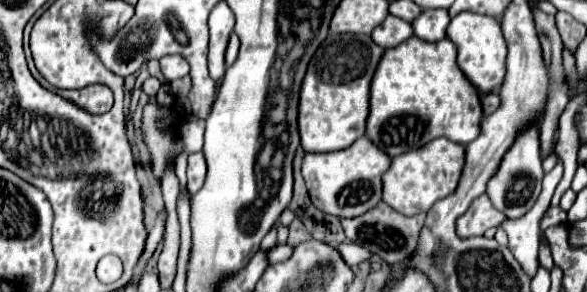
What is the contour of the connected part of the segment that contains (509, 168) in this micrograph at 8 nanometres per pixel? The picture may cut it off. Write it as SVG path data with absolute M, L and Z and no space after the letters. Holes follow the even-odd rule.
M529 127L529 131L525 131L525 133L519 131L519 133L517 133L513 145L511 145L511 147L507 149L507 153L503 155L503 159L501 159L495 175L493 175L493 177L489 179L489 183L487 183L487 193L489 193L489 199L491 199L493 207L497 207L501 213L505 213L507 217L521 217L521 215L525 215L525 213L533 207L533 203L537 201L537 195L541 193L541 179L543 179L543 169L541 169L541 151L539 151L539 127ZM515 175L529 175L529 177L535 179L535 187L533 187L531 197L529 197L525 203L521 203L521 205L511 205L511 203L507 201L507 191L509 191L509 187L513 185Z

